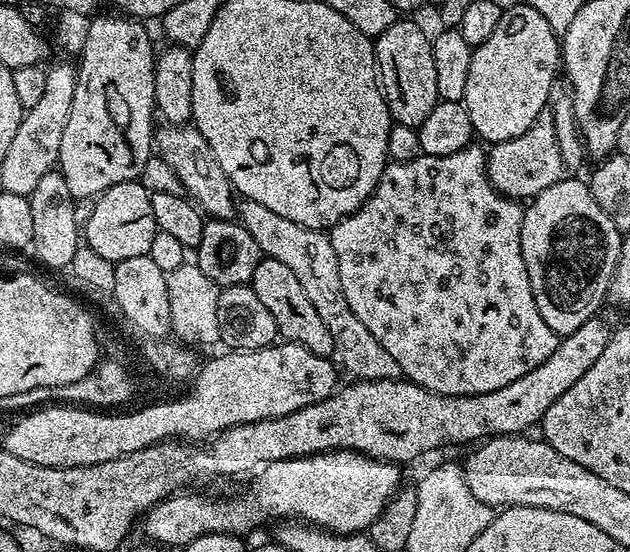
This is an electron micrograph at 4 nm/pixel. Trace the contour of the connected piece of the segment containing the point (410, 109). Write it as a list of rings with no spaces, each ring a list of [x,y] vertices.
[[[399,20],[387,28],[373,42],[373,53],[377,56],[377,76],[381,93],[389,109],[389,117],[396,124],[421,126],[439,101],[439,88],[435,84],[435,56],[430,35],[417,22]]]

